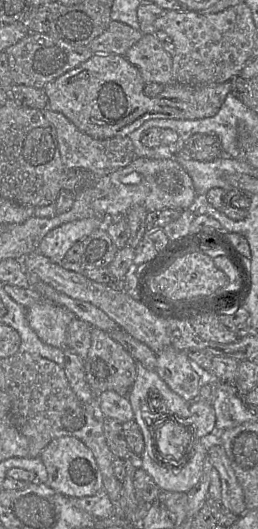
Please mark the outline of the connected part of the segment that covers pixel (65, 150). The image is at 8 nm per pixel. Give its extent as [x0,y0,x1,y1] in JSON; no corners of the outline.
[42,108,136,177]

